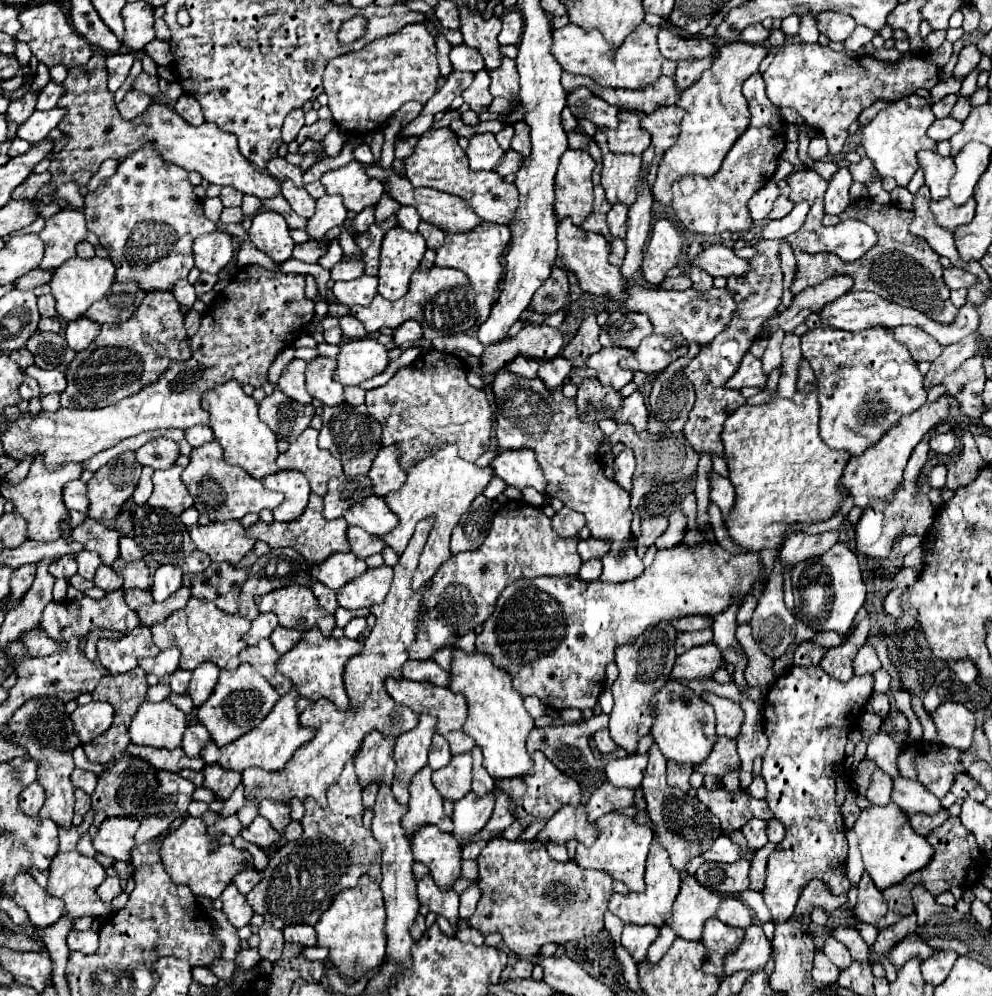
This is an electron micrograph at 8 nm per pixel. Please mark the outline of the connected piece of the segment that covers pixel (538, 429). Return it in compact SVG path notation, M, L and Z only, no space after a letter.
M499 372L493 382L493 392L497 398L497 442L499 448L531 448L545 472L547 478L547 494L551 498L559 498L565 506L581 512L587 518L587 526L593 538L603 538L607 542L629 540L631 538L631 510L629 510L629 494L609 480L603 474L603 464L599 462L597 448L601 446L603 432L597 424L587 424L579 420L577 406L573 398L566 398L561 390L547 392L545 384L539 378L527 380L519 378L513 372Z

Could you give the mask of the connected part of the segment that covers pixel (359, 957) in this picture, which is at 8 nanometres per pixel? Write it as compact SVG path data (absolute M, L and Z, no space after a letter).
M363 876L357 888L349 888L335 896L331 908L323 914L323 920L315 926L317 944L329 948L329 960L347 978L361 980L369 970L375 970L385 962L385 908L379 892L379 884L371 876Z

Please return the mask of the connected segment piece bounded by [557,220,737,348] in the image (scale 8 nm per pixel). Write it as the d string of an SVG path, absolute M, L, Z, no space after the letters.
M571 220L559 222L557 242L559 242L557 264L567 266L577 276L583 292L589 292L593 296L613 298L629 312L647 314L653 324L655 334L679 332L687 342L697 340L699 348L705 348L719 332L723 332L727 328L727 324L731 324L731 320L735 316L737 302L725 288L711 288L707 292L689 288L683 292L675 292L675 290L665 290L665 288L655 288L655 286L643 286L637 282L631 284L621 274L621 268L613 266L609 262L607 240L601 234L591 234L579 226L573 226Z

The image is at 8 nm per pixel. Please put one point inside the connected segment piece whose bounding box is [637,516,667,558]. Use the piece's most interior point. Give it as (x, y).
(652, 528)

